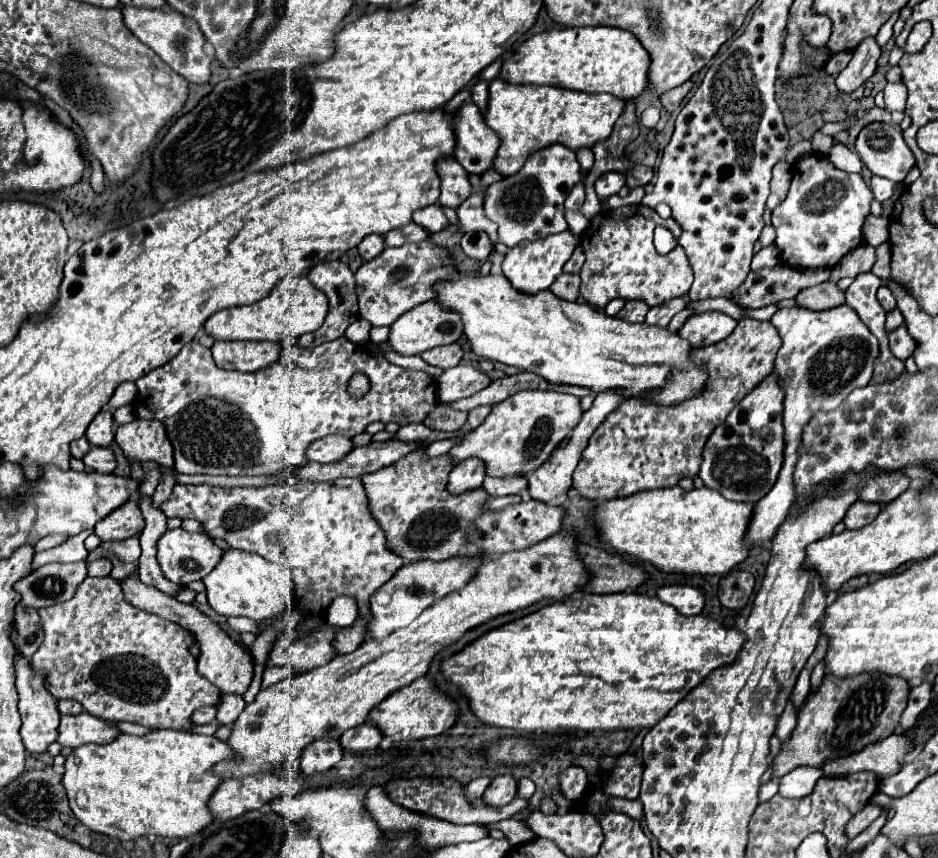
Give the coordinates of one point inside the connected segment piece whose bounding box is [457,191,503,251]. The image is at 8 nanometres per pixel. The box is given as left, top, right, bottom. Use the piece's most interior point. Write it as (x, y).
(471, 217)

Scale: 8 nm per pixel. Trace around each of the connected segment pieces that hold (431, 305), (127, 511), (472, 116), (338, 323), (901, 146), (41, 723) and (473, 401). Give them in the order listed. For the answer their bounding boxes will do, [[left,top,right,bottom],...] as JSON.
[[389,299,463,355],[95,497,145,541],[455,103,501,175],[299,261,359,347],[855,125,915,183],[15,665,61,755],[451,373,589,411]]

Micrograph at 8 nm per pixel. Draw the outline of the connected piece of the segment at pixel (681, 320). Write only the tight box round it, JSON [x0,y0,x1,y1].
[668,308,694,332]

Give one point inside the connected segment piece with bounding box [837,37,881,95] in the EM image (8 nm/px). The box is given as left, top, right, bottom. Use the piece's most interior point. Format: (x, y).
(864, 63)

